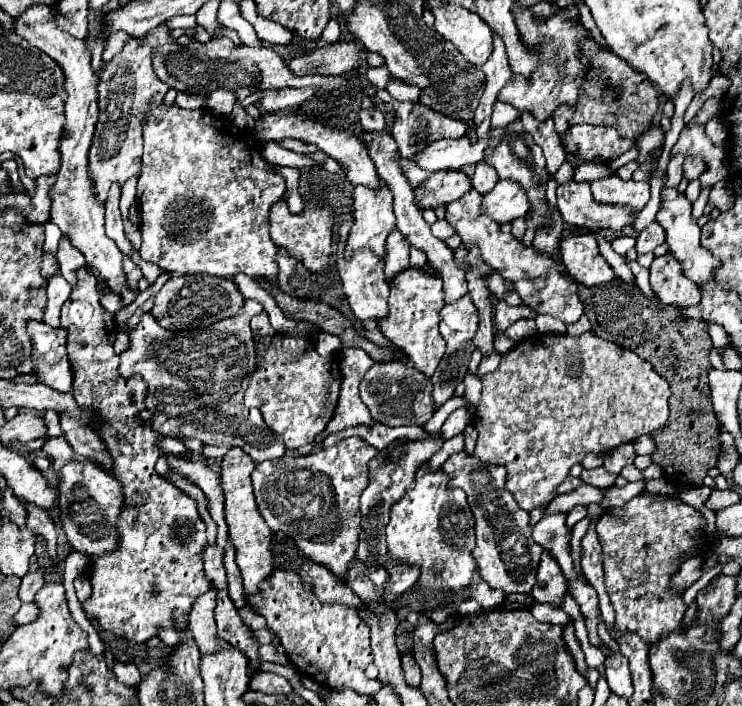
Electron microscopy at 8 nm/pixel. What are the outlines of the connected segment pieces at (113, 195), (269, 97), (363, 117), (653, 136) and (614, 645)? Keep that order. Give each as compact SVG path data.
M114 184L114 188L110 188L108 198L106 198L106 234L108 234L108 238L112 238L118 244L118 248L124 254L130 256L132 254L132 244L124 236L124 224L122 224L118 200L120 200L120 186Z
M266 88L260 90L260 108L266 112L280 112L280 110L292 110L302 106L306 100L310 100L318 90L314 88Z
M376 108L372 112L360 112L360 124L366 132L374 132L374 134L382 134L388 130L384 114L378 112Z
M652 126L646 134L642 134L640 138L638 138L638 148L640 148L640 156L638 156L638 162L646 162L648 158L652 158L652 156L648 156L654 148L658 148L658 146L662 146L664 144L664 132L660 130L660 126Z
M599 616L599 620L600 620L600 623L598 626L598 634L599 634L600 638L613 652L619 651L618 643L609 634L609 632L606 628L606 625L603 624L604 621L601 616Z

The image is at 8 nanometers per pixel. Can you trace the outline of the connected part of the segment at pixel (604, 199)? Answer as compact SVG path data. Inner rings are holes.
M604 176L600 180L590 182L592 196L600 204L628 204L634 212L640 212L650 200L650 184L622 180L620 176Z

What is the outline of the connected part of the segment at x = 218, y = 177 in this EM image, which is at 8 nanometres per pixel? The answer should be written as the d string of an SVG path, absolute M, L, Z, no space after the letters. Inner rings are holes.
M176 104L152 106L152 110L146 114L146 120L144 120L144 154L142 154L142 172L138 178L138 208L140 208L140 220L142 220L140 222L140 234L142 234L140 258L154 262L164 272L174 272L174 274L234 276L238 272L244 272L248 276L262 276L268 280L276 278L278 276L278 264L276 264L278 246L270 240L268 210L274 202L278 202L284 196L286 186L284 186L284 178L270 170L270 164L262 158L260 150L262 150L262 144L258 142L258 138L248 130L236 128L228 116L216 116L204 108L182 110Z

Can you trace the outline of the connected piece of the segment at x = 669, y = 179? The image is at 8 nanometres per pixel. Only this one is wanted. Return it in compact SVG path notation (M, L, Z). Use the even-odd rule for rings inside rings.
M674 156L668 164L668 170L666 170L666 182L664 182L664 188L678 188L680 180L682 180L682 162L684 162L684 156Z

